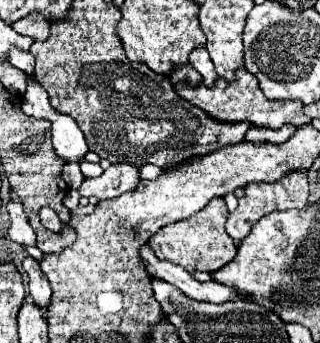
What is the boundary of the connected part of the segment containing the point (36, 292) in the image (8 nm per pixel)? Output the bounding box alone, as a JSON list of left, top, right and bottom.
[22,257,52,309]

